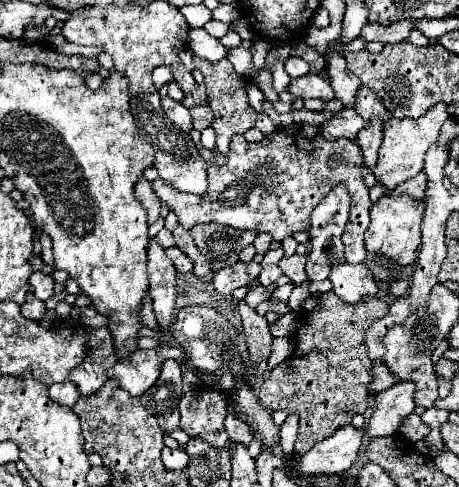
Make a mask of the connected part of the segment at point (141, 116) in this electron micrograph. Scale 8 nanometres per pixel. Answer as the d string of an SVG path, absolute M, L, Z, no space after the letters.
M153 91L153 93L133 95L131 97L131 115L135 117L141 137L155 149L155 169L159 171L159 177L177 191L203 195L207 189L205 159L199 155L193 139L187 133L183 133L181 129L177 129L177 125L173 125L173 121L169 121L169 117L165 117L165 111L161 109L159 93Z

